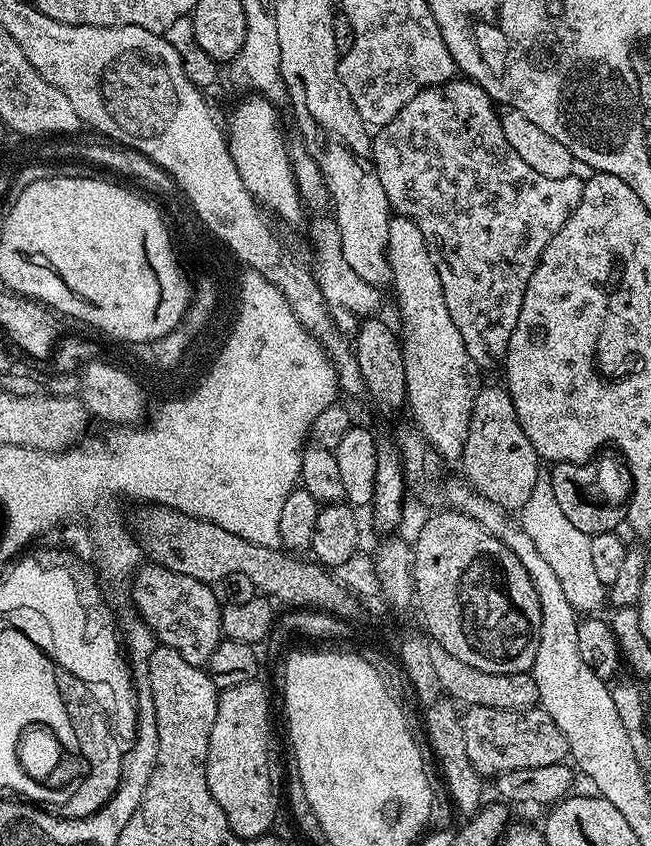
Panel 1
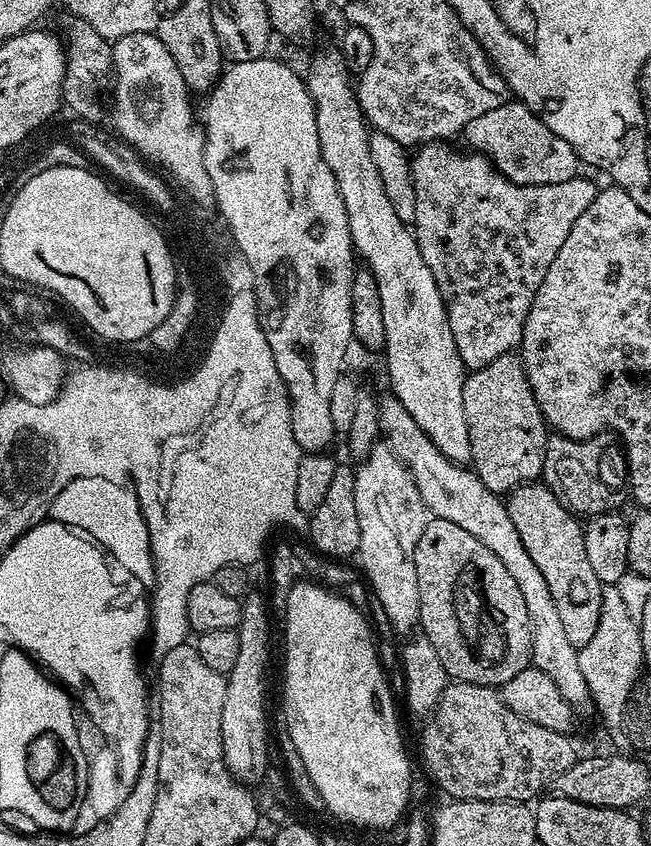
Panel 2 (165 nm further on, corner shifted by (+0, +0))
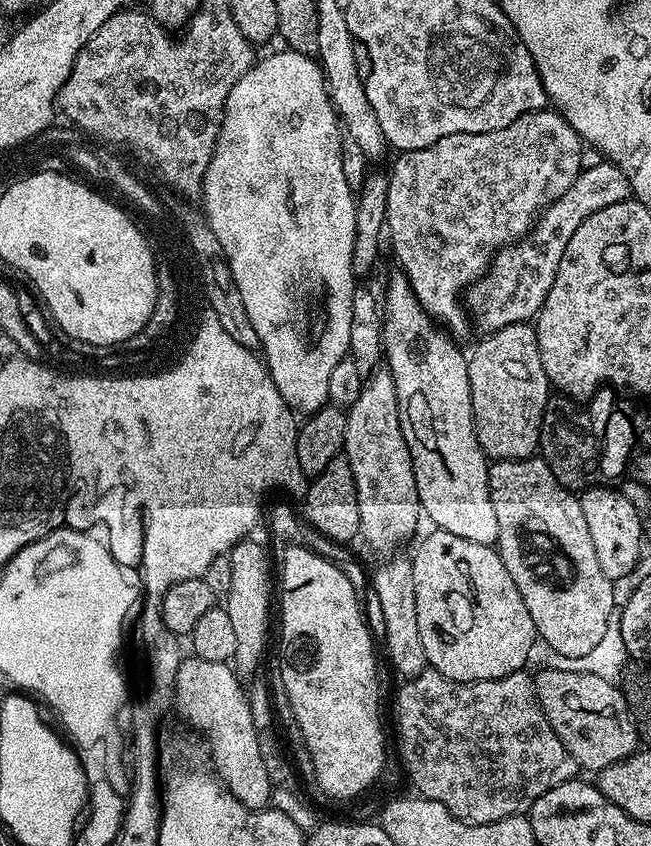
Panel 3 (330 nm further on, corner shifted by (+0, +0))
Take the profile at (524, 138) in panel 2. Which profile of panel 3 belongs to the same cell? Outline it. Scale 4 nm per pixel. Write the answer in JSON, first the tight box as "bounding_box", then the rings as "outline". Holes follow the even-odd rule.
{"bounding_box":[386,110,585,338],"outline":[[[541,110],[538,112],[527,112],[522,114],[514,122],[510,122],[510,126],[502,126],[493,132],[483,132],[482,134],[450,134],[446,138],[438,138],[438,142],[434,142],[430,146],[426,146],[422,150],[410,150],[409,152],[401,152],[395,158],[392,168],[388,172],[388,223],[386,225],[386,236],[392,239],[392,250],[396,254],[399,271],[408,277],[408,281],[412,283],[414,294],[420,303],[428,309],[429,313],[453,337],[461,338],[470,329],[470,317],[466,311],[466,304],[462,297],[467,289],[471,288],[481,276],[487,272],[492,264],[492,258],[505,247],[506,240],[500,236],[484,236],[484,232],[516,232],[527,230],[533,227],[534,221],[544,209],[550,207],[558,198],[562,198],[562,194],[566,194],[566,190],[570,190],[570,186],[574,186],[574,182],[579,178],[582,171],[582,165],[585,163],[584,151],[585,145],[582,143],[579,134],[572,129],[570,122],[566,122],[563,116],[555,110]]]}

